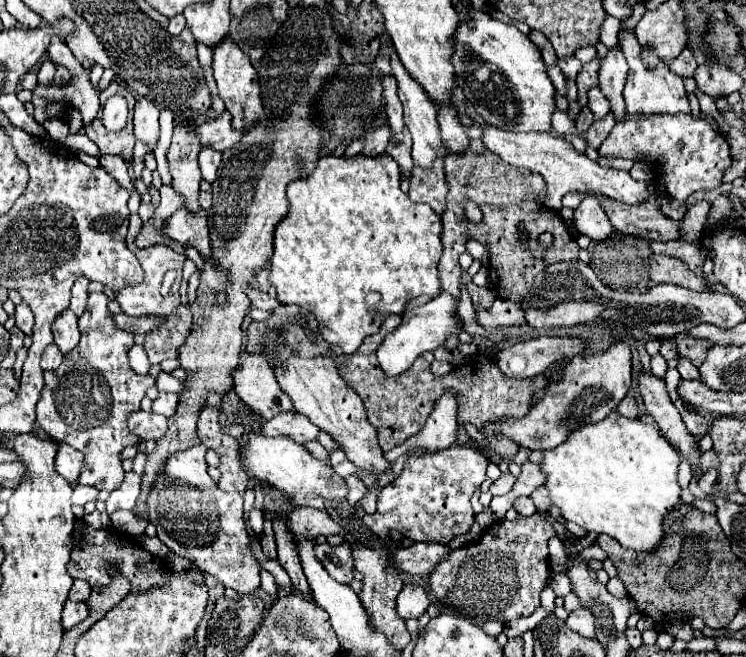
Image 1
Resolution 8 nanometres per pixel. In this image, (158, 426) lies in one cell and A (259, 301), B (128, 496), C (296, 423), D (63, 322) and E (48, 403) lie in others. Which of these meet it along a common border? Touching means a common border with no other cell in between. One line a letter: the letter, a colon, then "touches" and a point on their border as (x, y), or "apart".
A: apart
B: apart
C: apart
D: apart
E: touches (129, 428)

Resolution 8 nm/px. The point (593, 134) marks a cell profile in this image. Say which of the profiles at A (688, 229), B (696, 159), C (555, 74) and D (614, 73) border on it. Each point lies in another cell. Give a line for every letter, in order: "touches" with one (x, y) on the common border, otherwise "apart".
A: apart
B: touches (607, 136)
C: apart
D: touches (613, 116)

